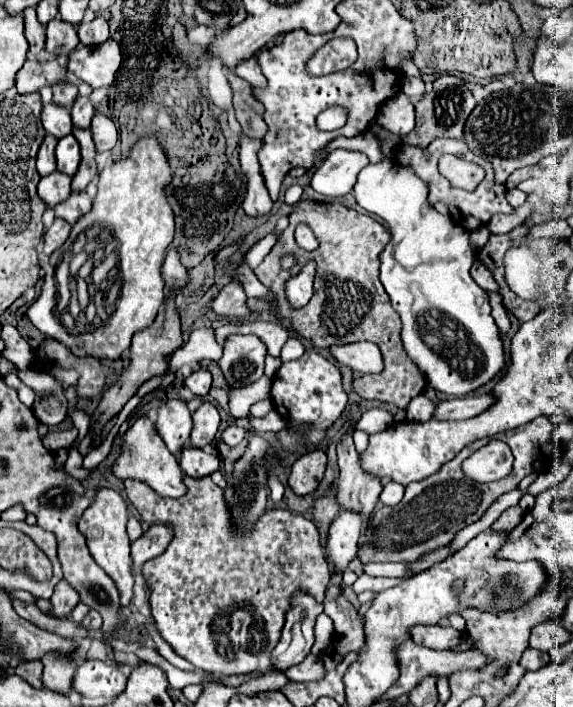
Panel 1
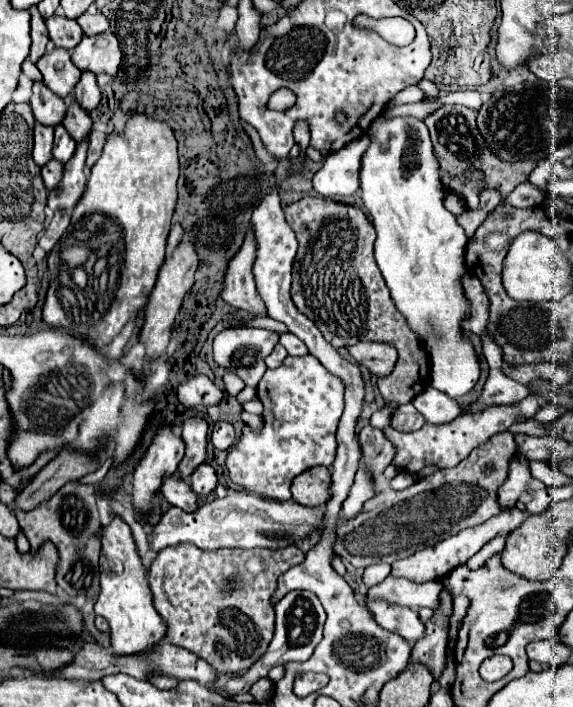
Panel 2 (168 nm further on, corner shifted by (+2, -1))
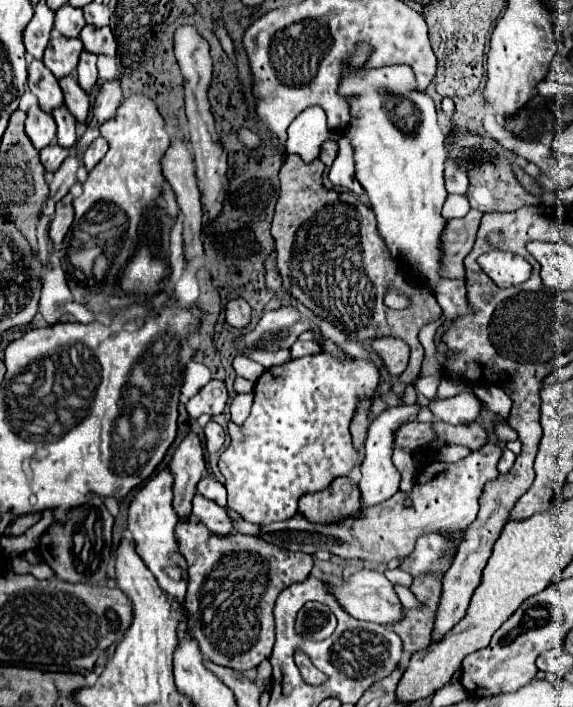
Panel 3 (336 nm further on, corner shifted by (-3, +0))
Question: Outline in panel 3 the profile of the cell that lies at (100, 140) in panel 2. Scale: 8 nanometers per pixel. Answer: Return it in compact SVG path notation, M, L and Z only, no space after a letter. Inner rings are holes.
M97 137L97 139L85 149L85 153L83 153L83 165L87 167L87 171L91 171L91 169L105 157L107 149L109 149L109 145L107 145L107 139L103 139L103 137Z

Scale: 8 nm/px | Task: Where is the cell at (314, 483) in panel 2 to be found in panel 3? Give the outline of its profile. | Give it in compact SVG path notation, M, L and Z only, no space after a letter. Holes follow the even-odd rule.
M339 477L325 491L313 493L313 495L303 495L303 499L299 501L299 513L305 519L309 519L311 523L337 523L347 517L357 517L361 513L361 509L363 509L361 491L357 487L357 483L349 477Z

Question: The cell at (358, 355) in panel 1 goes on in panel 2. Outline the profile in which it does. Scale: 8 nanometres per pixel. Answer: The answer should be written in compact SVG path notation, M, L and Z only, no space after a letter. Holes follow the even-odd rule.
M360 342L348 348L350 356L366 366L370 370L370 374L374 376L386 376L392 372L394 364L396 364L396 348L392 348L390 344L376 344L376 342Z

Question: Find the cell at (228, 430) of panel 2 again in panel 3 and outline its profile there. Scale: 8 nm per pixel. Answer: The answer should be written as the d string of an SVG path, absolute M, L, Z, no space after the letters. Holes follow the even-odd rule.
M209 421L207 427L203 429L203 433L205 433L205 447L207 447L209 453L215 453L215 451L219 451L219 449L223 447L225 429L223 429L219 423Z

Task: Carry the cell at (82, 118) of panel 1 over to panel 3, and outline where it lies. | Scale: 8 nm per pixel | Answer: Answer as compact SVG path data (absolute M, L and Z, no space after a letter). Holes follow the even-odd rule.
M83 51L81 53L81 59L79 59L79 65L77 65L77 81L79 85L89 93L97 81L97 57L89 51Z

